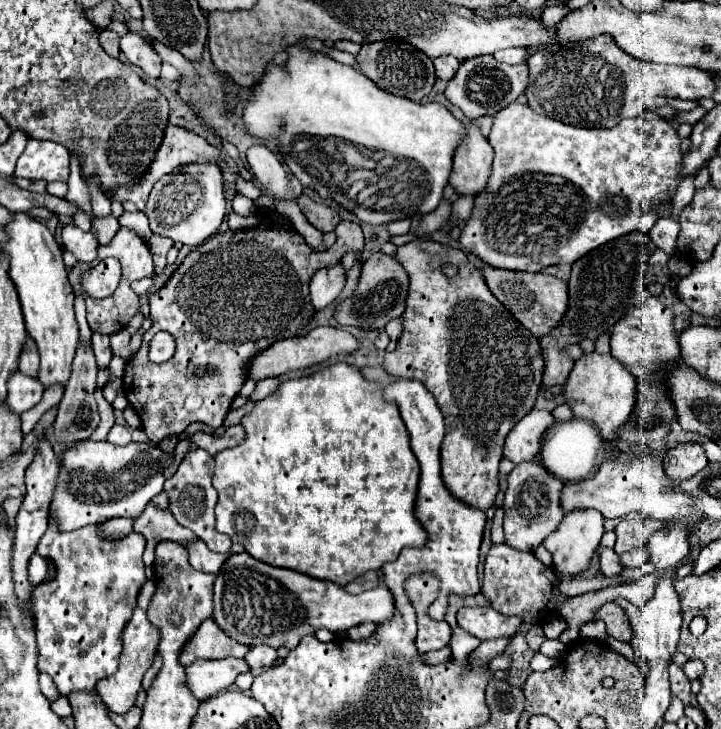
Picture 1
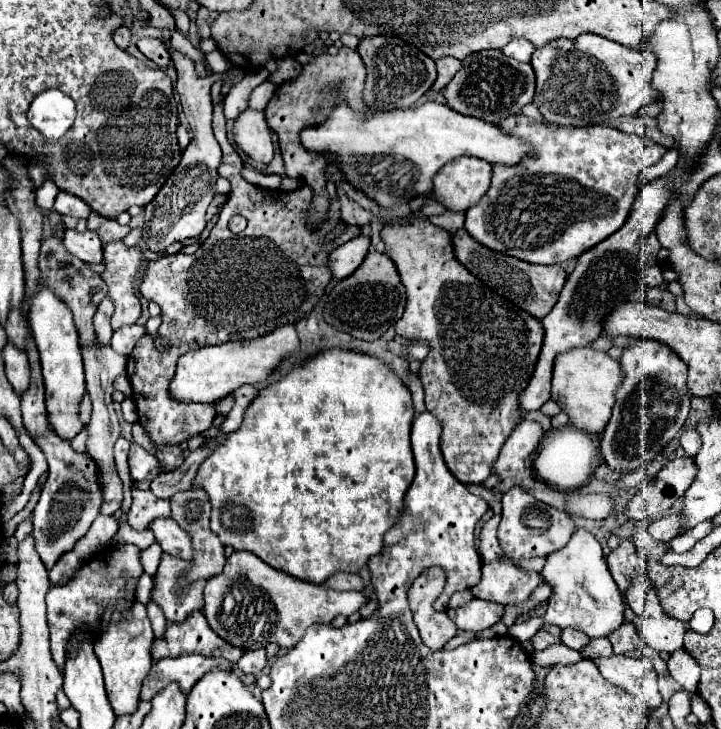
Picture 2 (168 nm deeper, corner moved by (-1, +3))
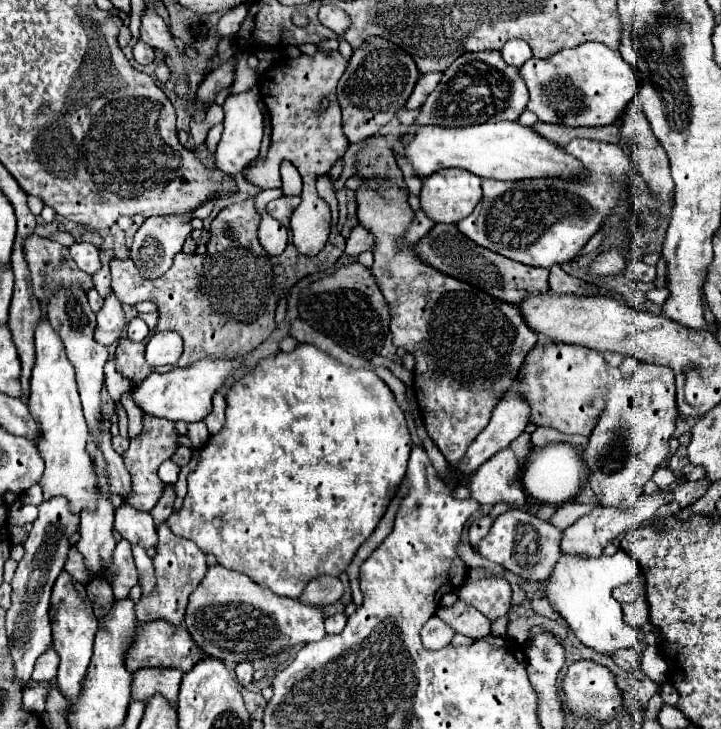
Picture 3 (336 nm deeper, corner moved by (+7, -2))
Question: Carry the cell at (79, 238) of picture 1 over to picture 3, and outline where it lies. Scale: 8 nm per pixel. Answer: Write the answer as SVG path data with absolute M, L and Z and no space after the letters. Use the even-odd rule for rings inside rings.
M72 244L70 248L70 256L76 262L76 266L80 270L84 270L86 274L94 274L100 268L100 260L98 260L98 248L92 244Z

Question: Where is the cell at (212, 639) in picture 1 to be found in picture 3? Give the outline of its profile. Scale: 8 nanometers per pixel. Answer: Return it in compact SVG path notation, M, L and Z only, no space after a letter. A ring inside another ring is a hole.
M154 620L154 622L140 624L140 638L136 640L136 646L128 650L128 670L136 672L148 666L162 666L162 668L180 668L188 672L204 658L208 656L198 648L198 644L190 638L184 626L174 626L168 620Z

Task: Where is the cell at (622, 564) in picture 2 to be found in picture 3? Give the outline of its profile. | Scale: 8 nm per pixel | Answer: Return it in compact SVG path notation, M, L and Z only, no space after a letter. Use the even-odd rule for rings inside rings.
M634 580L634 582L628 582L628 584L612 590L612 596L614 596L620 604L628 604L628 602L636 600L640 594L644 594L644 582L642 582L642 580Z

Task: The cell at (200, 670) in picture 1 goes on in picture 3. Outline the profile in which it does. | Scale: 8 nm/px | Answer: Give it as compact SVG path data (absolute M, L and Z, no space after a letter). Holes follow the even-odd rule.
M144 668L134 672L132 700L146 702L156 692L160 692L170 704L176 704L182 674L184 672L178 668Z

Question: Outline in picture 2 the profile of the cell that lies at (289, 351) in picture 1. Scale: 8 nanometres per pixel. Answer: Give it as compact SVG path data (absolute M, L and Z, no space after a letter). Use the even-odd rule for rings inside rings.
M287 323L264 337L228 341L222 345L188 351L178 361L176 373L170 381L170 395L176 401L184 403L216 403L230 395L240 385L264 381L270 375L270 371L282 361L282 357L292 355L298 347L300 341L296 335L295 324Z

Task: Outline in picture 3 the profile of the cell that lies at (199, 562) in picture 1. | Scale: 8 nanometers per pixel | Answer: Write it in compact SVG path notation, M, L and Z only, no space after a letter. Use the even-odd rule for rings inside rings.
M122 504L116 510L116 530L130 544L138 544L142 548L158 548L156 524L148 512L134 510L130 504Z

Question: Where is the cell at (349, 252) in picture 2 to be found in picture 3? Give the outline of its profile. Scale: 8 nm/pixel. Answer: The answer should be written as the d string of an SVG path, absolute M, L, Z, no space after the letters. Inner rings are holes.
M356 226L352 232L350 232L350 238L346 240L346 248L344 248L344 254L346 256L358 256L366 250L372 250L374 246L374 238L368 230L364 230L362 226Z

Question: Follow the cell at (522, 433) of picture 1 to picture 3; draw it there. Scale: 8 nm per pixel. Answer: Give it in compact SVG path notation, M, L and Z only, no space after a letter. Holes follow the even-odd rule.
M511 447L496 452L472 476L472 498L480 504L512 504L526 512L538 512L540 504L530 504L518 478L518 456Z

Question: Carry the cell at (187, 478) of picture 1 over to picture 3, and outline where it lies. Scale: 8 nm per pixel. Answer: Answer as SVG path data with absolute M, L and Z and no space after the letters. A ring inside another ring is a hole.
M164 522L158 526L158 552L154 556L154 568L156 568L156 578L158 578L156 588L152 594L140 598L140 602L136 604L136 618L140 622L164 618L168 622L182 624L184 612L188 606L188 596L208 572L206 554L194 542L172 534L172 530L168 528L168 522Z

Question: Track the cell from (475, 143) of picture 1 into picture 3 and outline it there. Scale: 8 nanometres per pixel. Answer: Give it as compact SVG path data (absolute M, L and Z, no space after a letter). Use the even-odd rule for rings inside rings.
M462 168L438 170L432 176L422 180L420 206L430 220L444 222L444 224L456 224L458 220L470 216L474 206L480 202L480 198L482 198L480 182L482 182L482 178L478 178L476 174L472 174L468 170L462 170Z

